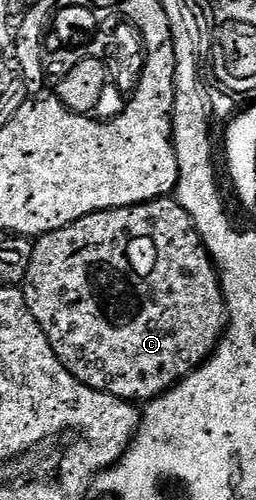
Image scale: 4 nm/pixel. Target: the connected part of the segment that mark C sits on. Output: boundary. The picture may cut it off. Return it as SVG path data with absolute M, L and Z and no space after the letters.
M170 197L153 199L150 203L137 203L135 207L114 207L110 211L94 211L67 227L62 227L58 231L49 231L47 235L41 236L34 243L32 261L28 265L28 273L24 280L24 290L30 312L34 314L36 321L50 338L50 343L62 362L83 376L99 371L104 378L114 379L114 384L109 384L108 390L118 399L149 401L158 395L163 395L181 379L189 377L197 367L202 366L214 354L215 347L222 341L228 322L220 272L214 260L206 252L206 247L202 243L202 234L196 229L193 217Z

